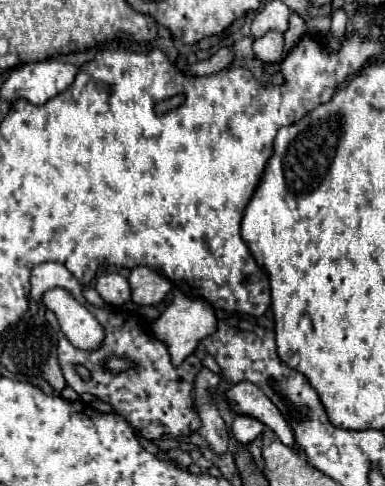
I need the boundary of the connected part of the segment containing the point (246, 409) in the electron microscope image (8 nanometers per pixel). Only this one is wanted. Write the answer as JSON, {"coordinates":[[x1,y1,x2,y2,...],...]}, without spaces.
{"coordinates":[[239,382,227,392,227,398,235,412,261,420,267,428,271,428,277,434,277,438,285,446,297,450,295,434,293,434,291,426,287,424,287,420,281,416,277,406,273,406,273,402,263,394,263,390,259,386,251,384,251,382]]}

